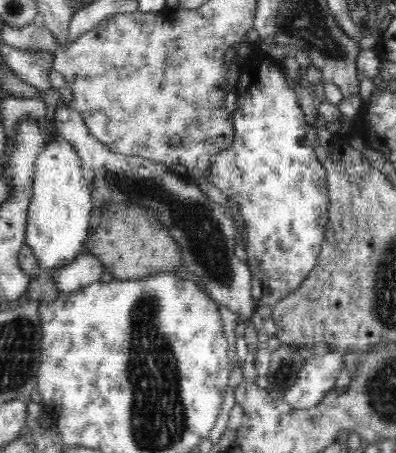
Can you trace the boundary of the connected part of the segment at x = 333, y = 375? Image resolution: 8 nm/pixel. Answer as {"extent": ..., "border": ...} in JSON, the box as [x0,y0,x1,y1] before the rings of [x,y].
{"extent":[284,350,345,409],"border":[[[331,350],[325,355],[309,354],[299,370],[295,383],[287,389],[284,400],[295,409],[317,405],[340,381],[345,353]]]}

